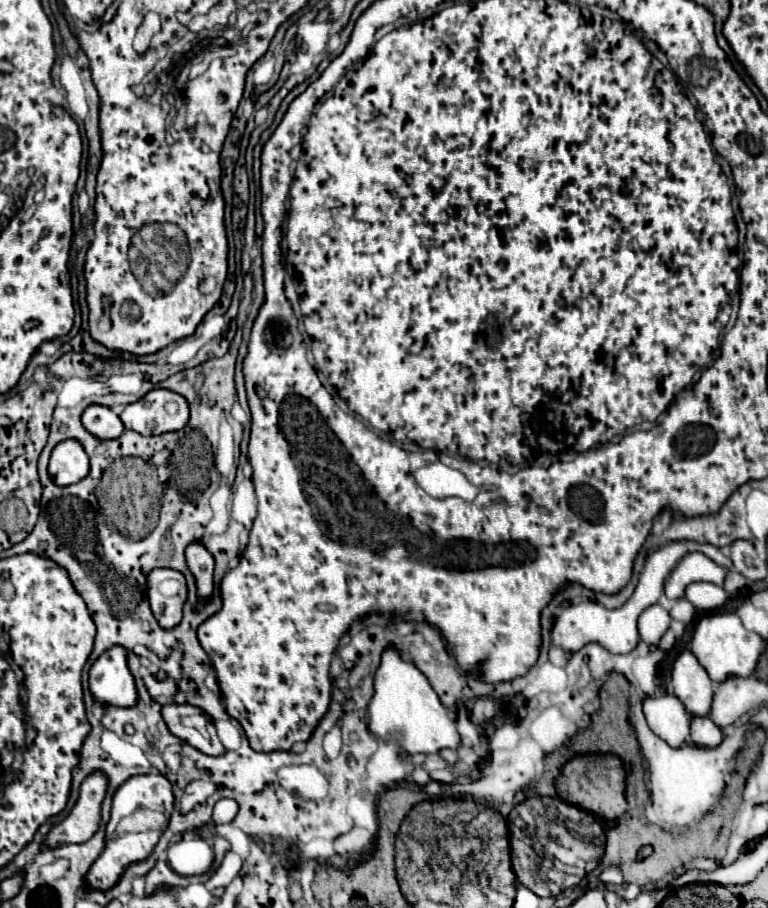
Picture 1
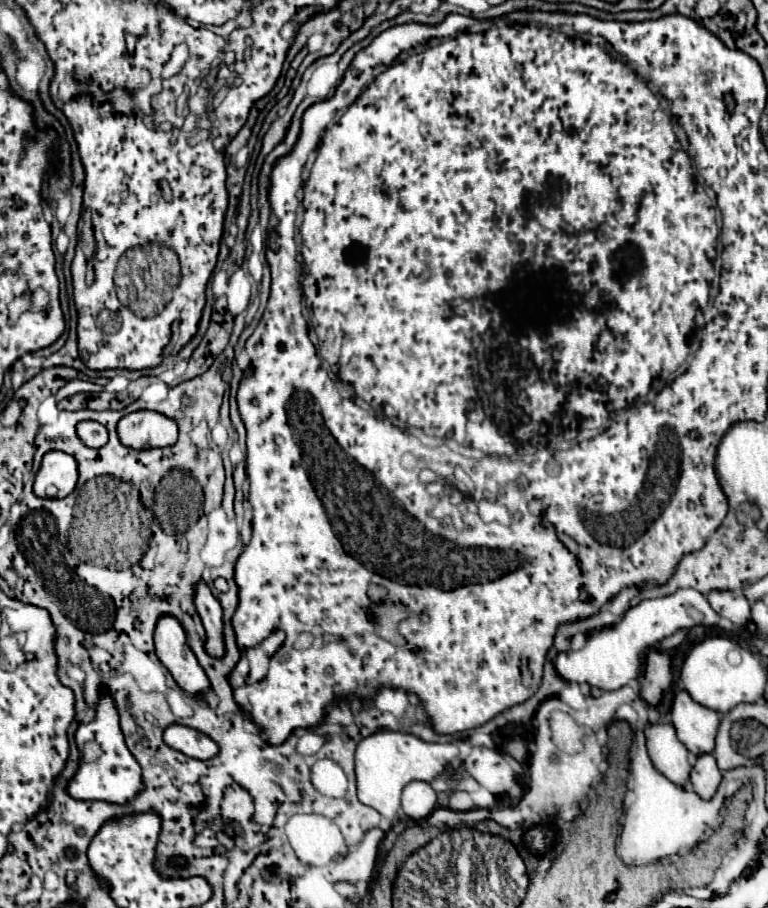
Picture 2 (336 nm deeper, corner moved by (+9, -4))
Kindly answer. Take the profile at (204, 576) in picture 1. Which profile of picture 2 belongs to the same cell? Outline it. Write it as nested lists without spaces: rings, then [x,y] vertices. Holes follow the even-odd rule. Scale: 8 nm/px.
[[[199,581],[197,593],[195,593],[195,607],[201,615],[201,621],[205,625],[207,641],[205,641],[205,651],[219,659],[225,655],[225,643],[221,643],[221,627],[223,627],[223,609],[219,601],[213,597],[211,589],[207,587],[205,581]]]

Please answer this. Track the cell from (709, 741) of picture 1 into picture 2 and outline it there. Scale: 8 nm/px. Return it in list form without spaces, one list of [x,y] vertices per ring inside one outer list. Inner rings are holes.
[[[713,755],[697,757],[693,771],[691,771],[691,785],[701,799],[711,799],[721,783],[721,771],[713,759]]]

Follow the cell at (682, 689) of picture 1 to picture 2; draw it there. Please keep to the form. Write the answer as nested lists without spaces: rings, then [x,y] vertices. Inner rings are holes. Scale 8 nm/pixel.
[[[687,691],[675,695],[671,707],[671,721],[677,729],[677,737],[689,747],[691,755],[705,755],[715,749],[715,735],[719,731],[721,717],[717,711],[695,703]]]

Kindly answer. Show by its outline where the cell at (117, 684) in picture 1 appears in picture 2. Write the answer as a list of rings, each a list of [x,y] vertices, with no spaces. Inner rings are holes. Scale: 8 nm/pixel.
[[[101,691],[101,699],[97,703],[97,711],[95,717],[89,723],[81,723],[75,739],[77,739],[77,747],[83,751],[83,745],[87,741],[95,741],[99,743],[99,747],[103,749],[103,755],[97,757],[91,763],[81,763],[77,773],[73,775],[73,779],[69,781],[69,795],[77,801],[107,801],[107,803],[127,803],[137,799],[137,795],[143,791],[143,777],[141,777],[141,767],[135,761],[135,757],[131,755],[131,751],[127,749],[125,741],[123,741],[123,733],[119,727],[119,715],[117,715],[117,707],[113,703],[113,699],[109,695],[105,695]]]

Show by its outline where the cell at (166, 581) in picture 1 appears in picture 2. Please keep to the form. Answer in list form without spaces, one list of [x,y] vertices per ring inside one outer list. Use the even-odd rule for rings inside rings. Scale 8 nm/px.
[[[161,617],[155,629],[155,649],[161,663],[169,669],[175,683],[189,695],[199,695],[211,689],[209,677],[197,663],[197,657],[187,645],[185,631],[175,617]]]

